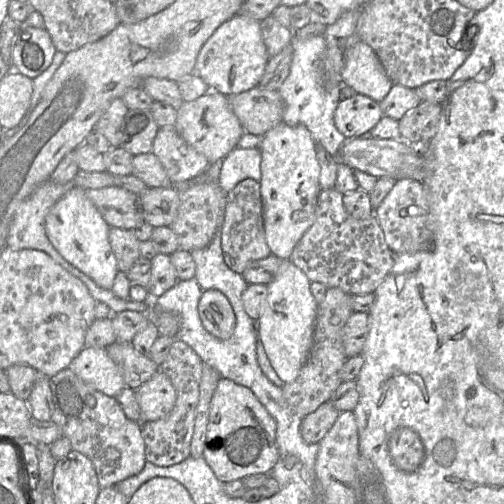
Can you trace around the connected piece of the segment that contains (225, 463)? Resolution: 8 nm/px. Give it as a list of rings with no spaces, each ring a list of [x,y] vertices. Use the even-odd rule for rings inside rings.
[[[221,378],[210,402],[203,458],[222,483],[242,479],[253,474],[269,474],[279,458],[276,427],[274,418],[250,389],[236,384],[230,379]]]

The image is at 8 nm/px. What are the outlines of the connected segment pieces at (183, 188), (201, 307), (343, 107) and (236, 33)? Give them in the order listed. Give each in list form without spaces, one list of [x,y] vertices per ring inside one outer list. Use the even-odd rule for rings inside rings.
[[[217,182],[178,183],[170,186],[177,186],[180,200],[177,216],[169,226],[177,236],[179,249],[190,252],[206,247],[215,233],[221,229],[226,206],[226,192]]]
[[[215,289],[203,291],[197,309],[203,327],[210,334],[222,340],[232,336],[236,318],[229,300],[222,292]]]
[[[356,93],[339,101],[334,112],[334,123],[346,138],[360,137],[365,132],[371,131],[382,116],[379,102]]]
[[[236,14],[222,23],[203,44],[196,58],[194,73],[210,90],[228,96],[258,86],[269,58],[260,21]]]

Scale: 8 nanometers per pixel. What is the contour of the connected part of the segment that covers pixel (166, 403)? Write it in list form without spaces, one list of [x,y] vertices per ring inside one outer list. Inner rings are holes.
[[[161,371],[135,390],[141,412],[141,422],[156,421],[165,418],[176,402],[176,391],[167,377]]]

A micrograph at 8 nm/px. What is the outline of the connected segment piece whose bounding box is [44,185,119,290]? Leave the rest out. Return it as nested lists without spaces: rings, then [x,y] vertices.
[[[70,185],[45,217],[45,233],[60,255],[101,288],[111,290],[117,274],[117,261],[108,240],[109,225],[85,194],[86,189]]]

